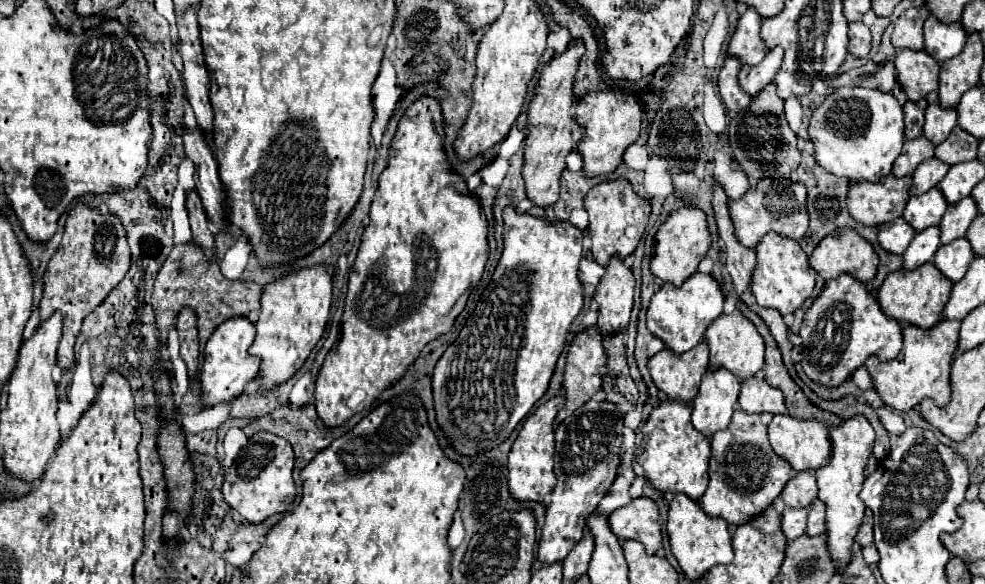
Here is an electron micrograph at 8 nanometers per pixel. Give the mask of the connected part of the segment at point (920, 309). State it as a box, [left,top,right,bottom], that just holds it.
[877,263,951,329]

